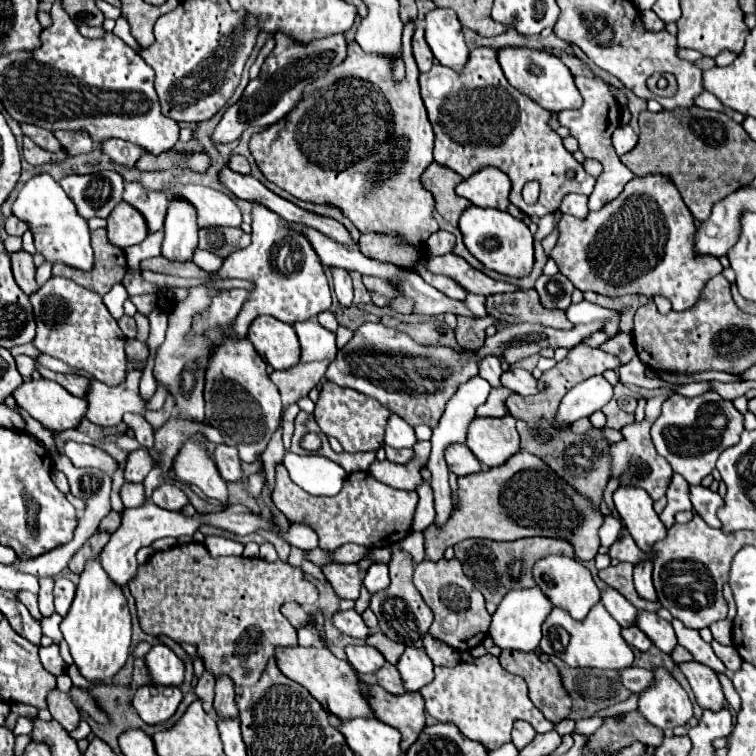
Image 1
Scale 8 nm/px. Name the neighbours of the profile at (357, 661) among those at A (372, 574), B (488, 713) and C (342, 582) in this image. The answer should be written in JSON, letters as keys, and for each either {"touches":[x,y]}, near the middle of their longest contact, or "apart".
{"A":"apart","B":"apart","C":"apart"}

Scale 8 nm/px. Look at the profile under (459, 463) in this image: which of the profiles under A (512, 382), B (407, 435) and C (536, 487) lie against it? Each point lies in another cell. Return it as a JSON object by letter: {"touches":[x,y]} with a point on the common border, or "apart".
{"A":"apart","B":"apart","C":{"touches":[470,473]}}

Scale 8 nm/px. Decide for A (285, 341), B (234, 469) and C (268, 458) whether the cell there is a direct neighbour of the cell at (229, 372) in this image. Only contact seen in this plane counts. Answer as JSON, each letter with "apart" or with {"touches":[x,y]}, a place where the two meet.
{"A":{"touches":[255,350]},"B":{"touches":[237,452]},"C":{"touches":[267,444]}}

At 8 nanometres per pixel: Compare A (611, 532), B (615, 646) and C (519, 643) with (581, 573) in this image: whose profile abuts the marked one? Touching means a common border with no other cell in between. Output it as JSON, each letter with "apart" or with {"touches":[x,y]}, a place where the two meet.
{"A":"apart","B":{"touches":[571,615]},"C":{"touches":[544,594]}}

